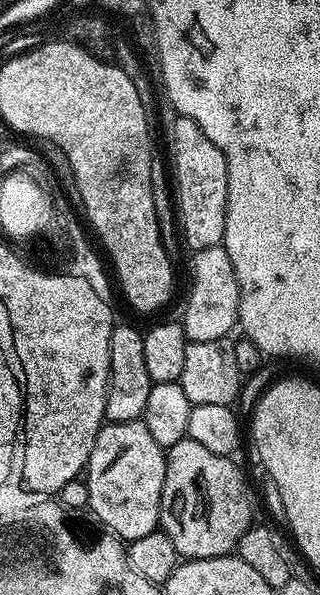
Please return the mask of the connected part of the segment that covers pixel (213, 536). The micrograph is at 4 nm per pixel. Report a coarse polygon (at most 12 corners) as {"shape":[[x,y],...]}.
{"shape":[[167,448],[159,527],[178,556],[236,552],[254,526],[233,461]]}

